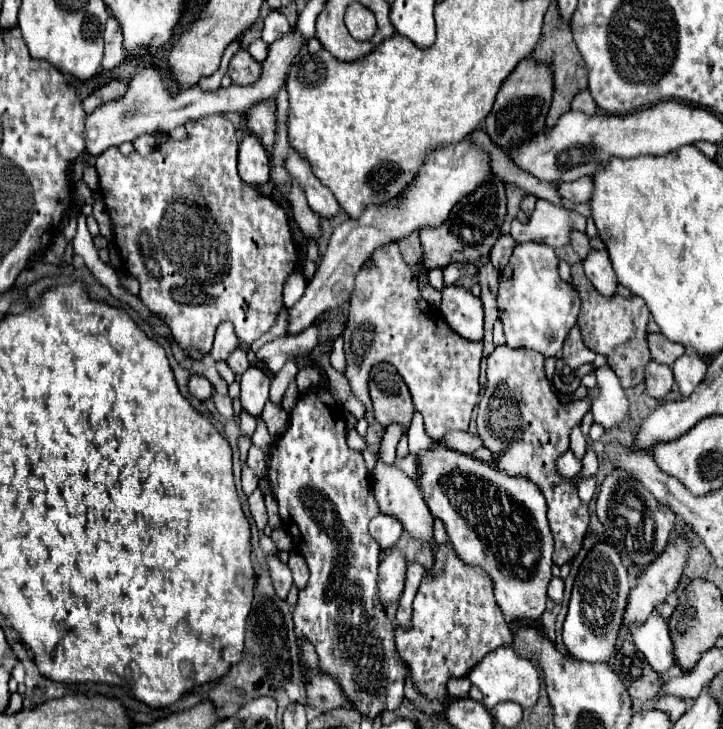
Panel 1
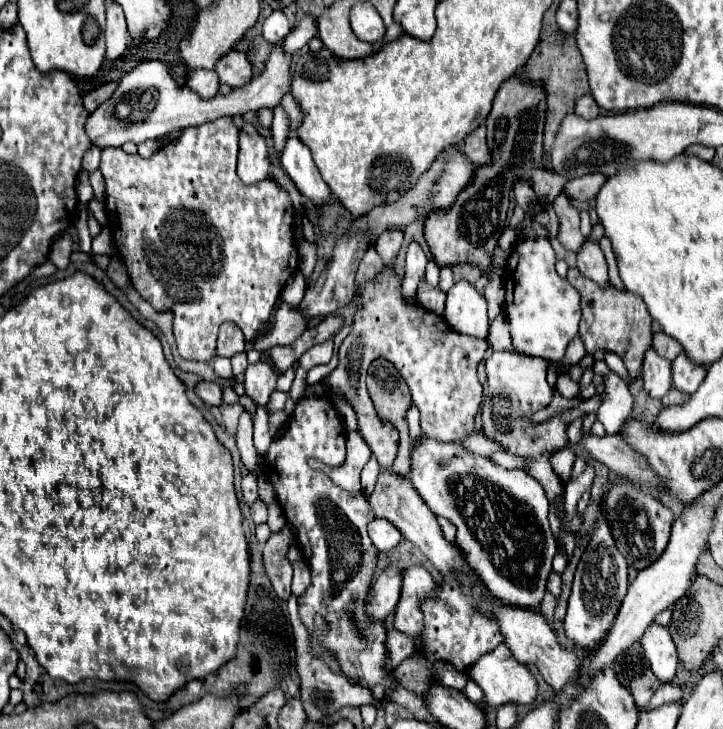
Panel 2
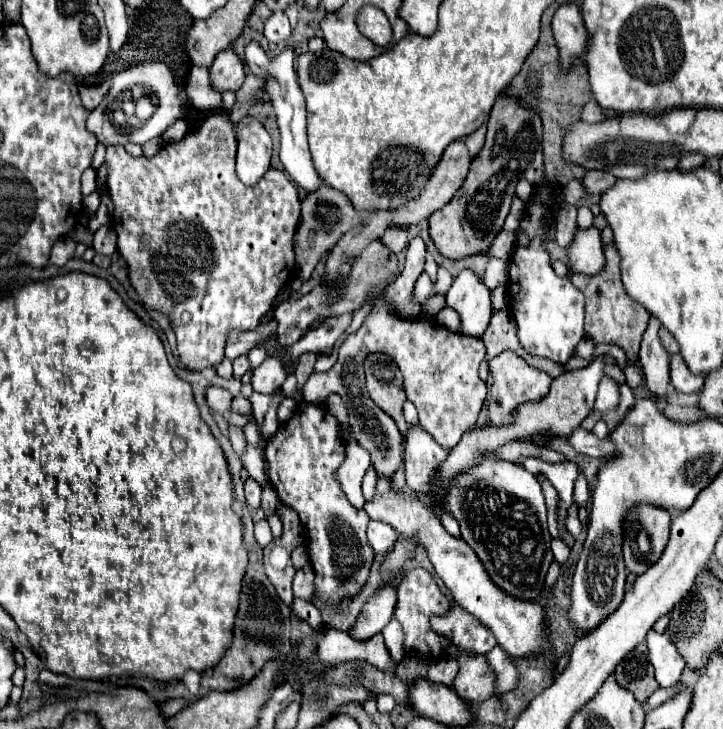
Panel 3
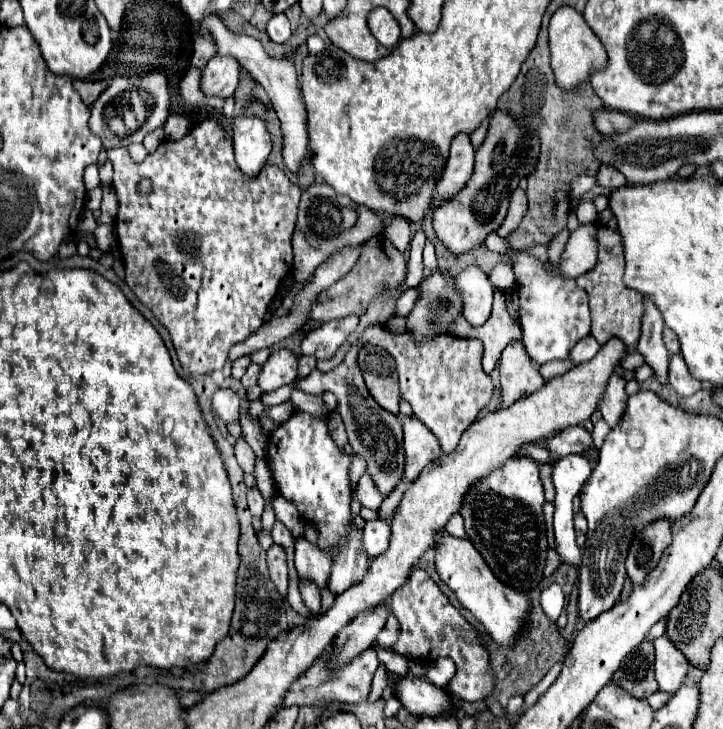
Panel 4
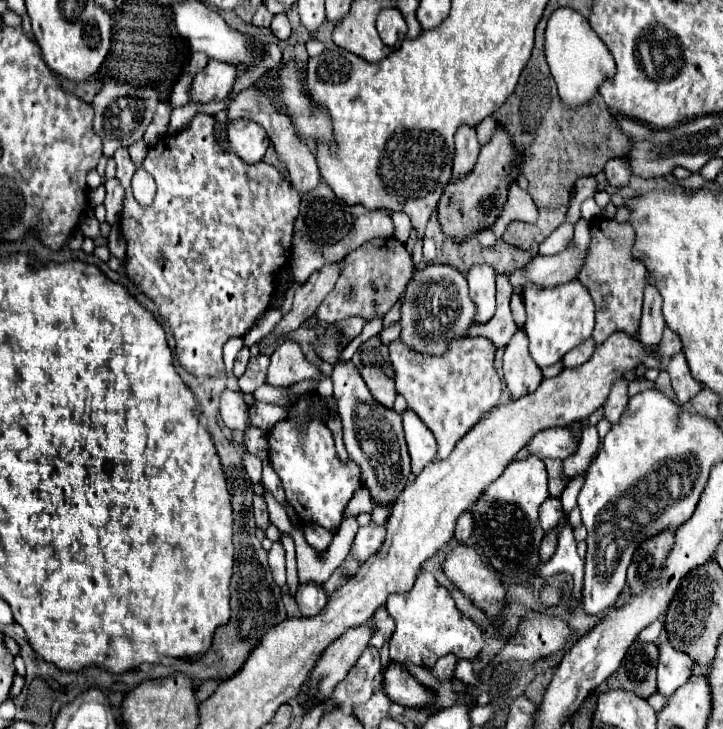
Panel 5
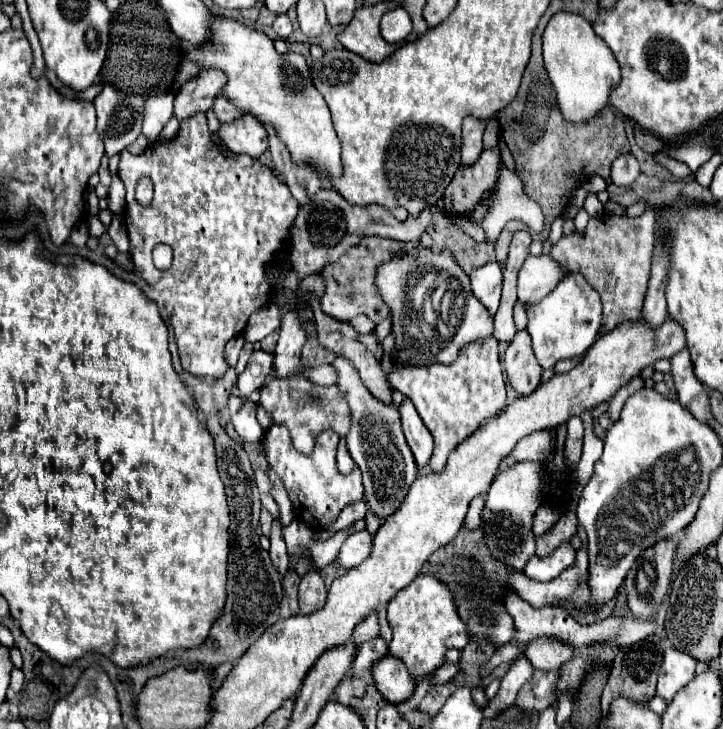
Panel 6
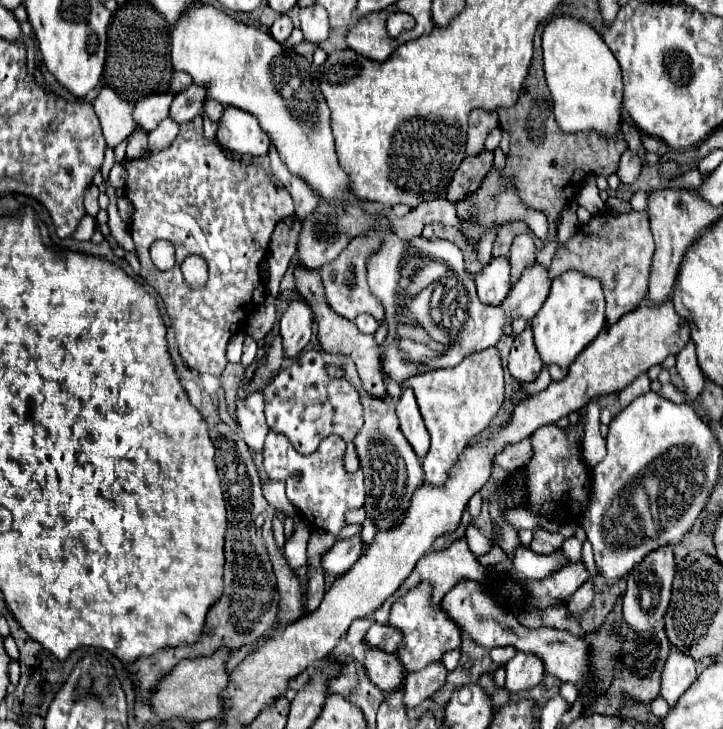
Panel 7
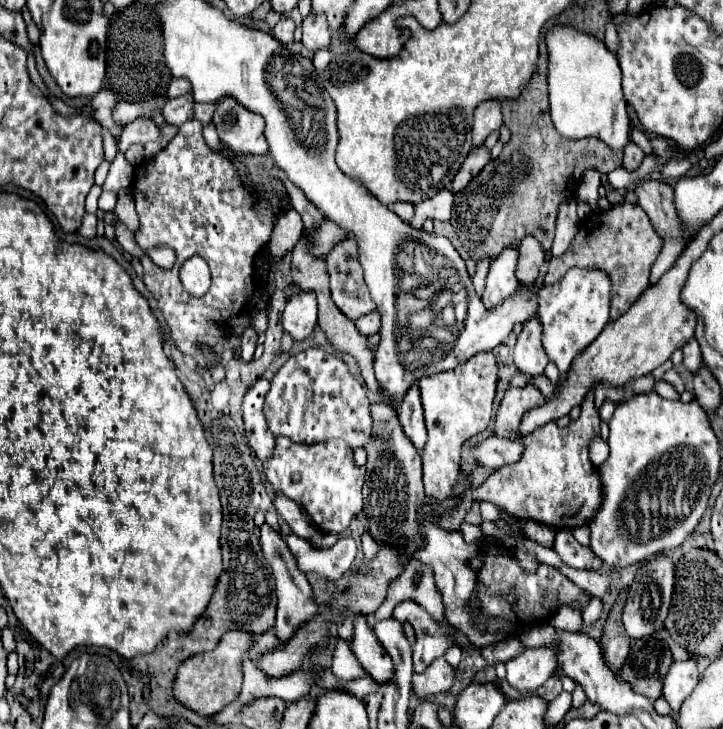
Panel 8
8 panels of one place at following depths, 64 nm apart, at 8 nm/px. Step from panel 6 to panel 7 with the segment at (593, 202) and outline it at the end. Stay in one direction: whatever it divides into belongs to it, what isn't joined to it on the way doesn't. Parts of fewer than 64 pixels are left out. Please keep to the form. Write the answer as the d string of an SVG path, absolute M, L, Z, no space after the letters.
M588 176L588 180L584 182L584 188L578 192L576 196L576 202L580 206L584 206L590 214L598 214L598 212L604 212L604 202L600 198L600 190L596 186L596 178L594 176Z

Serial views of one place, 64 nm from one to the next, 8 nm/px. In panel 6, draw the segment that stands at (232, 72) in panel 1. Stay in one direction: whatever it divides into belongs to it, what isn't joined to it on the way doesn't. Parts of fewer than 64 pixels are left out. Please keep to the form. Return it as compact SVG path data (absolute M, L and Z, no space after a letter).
M218 70L200 72L194 80L184 84L174 98L174 118L186 120L196 112L208 112L212 100L220 94L220 88L226 84L226 76Z

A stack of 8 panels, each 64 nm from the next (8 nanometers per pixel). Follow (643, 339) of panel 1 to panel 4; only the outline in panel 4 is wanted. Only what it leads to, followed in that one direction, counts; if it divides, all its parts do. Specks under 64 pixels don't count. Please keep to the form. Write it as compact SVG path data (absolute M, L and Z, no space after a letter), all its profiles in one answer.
M598 226L596 234L598 242L598 262L592 270L578 276L576 284L584 288L590 296L590 312L592 312L592 330L590 334L598 340L598 344L604 344L612 336L618 336L624 340L624 344L634 350L640 338L640 318L644 314L642 298L636 290L628 288L624 284L624 246L622 236L616 228Z

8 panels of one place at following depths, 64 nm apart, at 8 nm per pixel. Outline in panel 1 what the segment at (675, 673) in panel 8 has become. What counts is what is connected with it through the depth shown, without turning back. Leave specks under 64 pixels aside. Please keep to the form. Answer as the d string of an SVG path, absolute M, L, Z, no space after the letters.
M654 612L644 626L632 630L632 640L648 660L652 670L658 672L660 676L666 674L676 664L668 624L658 616L658 612Z

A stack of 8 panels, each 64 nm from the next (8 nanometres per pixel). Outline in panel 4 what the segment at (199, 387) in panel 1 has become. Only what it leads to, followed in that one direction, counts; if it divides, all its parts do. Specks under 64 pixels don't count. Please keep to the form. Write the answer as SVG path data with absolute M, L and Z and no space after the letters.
M220 388L214 394L212 406L216 410L216 414L226 422L226 424L236 424L240 422L240 396L234 390L226 390Z

